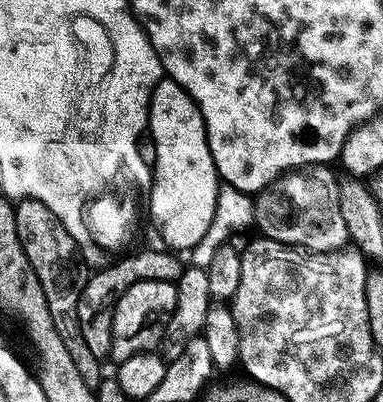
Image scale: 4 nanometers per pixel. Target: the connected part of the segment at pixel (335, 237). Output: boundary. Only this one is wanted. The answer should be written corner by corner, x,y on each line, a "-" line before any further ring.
315,165
284,175
254,199
254,222
265,238
307,253
331,253
347,246
350,234
340,213
340,179
326,165

